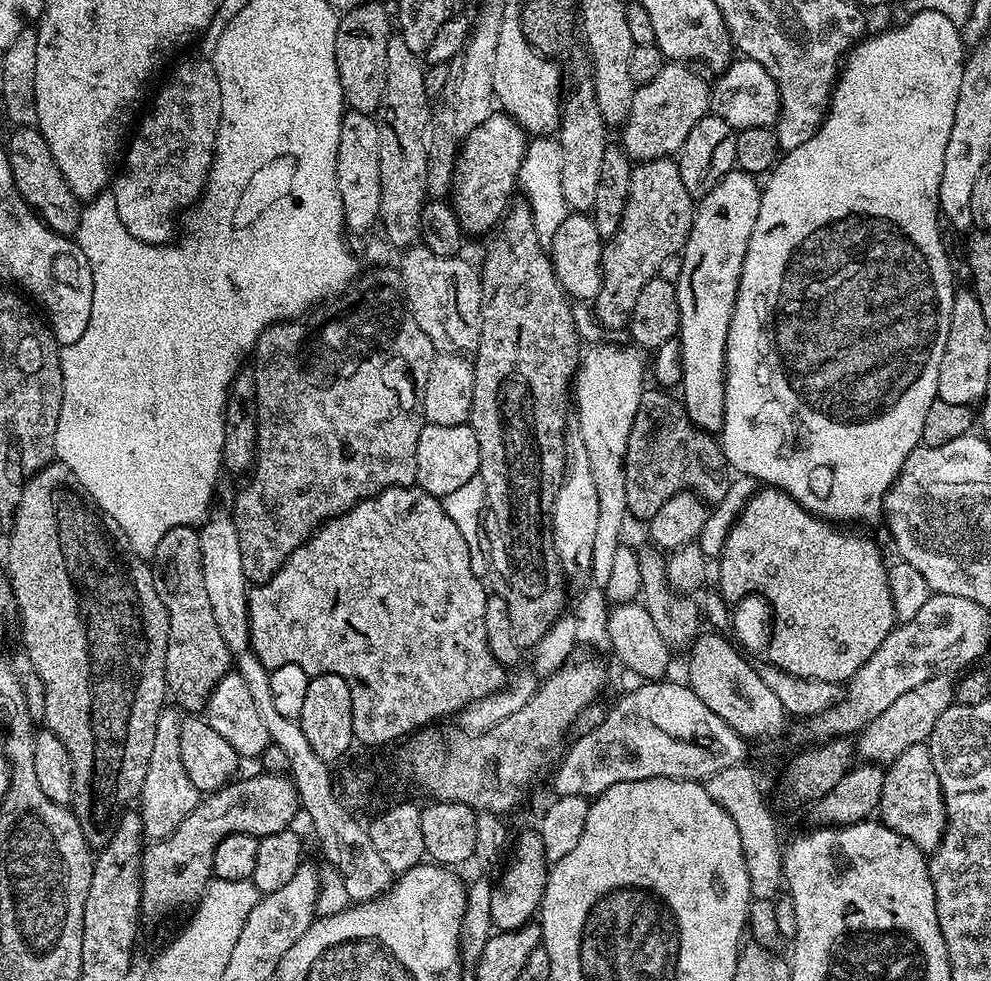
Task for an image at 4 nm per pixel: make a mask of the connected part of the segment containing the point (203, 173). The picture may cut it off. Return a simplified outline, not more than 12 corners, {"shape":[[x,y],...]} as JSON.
{"shape":[[184,60],[110,188],[147,244],[177,235],[216,156],[222,90]]}

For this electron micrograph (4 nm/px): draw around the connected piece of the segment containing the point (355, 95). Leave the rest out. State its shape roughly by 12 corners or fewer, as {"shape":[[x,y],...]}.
{"shape":[[362,2],[340,16],[336,65],[351,111],[379,113],[394,20]]}

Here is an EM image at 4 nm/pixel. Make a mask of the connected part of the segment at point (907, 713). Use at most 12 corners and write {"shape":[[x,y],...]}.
{"shape":[[937,674],[861,729],[854,752],[887,766],[923,744],[954,702]]}

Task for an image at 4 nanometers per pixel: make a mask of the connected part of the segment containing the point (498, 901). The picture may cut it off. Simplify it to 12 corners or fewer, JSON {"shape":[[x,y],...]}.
{"shape":[[536,830],[515,837],[491,895],[492,927],[533,923],[550,871]]}

